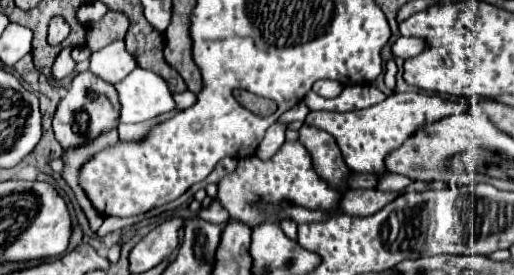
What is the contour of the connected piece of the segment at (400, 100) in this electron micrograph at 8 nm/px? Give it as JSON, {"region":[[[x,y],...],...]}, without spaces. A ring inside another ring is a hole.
{"region":[[[423,92],[394,93],[383,102],[356,112],[310,112],[306,122],[320,130],[332,134],[342,150],[342,156],[350,170],[354,172],[378,172],[384,164],[384,154],[392,148],[398,148],[400,142],[414,134],[420,126],[436,122],[444,116],[466,111],[466,104],[444,100],[436,94]]]}

